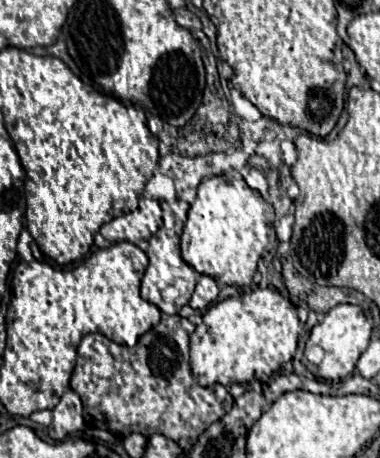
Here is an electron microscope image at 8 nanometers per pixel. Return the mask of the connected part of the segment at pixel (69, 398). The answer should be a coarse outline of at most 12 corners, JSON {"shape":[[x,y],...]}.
{"shape":[[64,392],[48,426],[48,436],[62,440],[84,426],[82,402]]}

